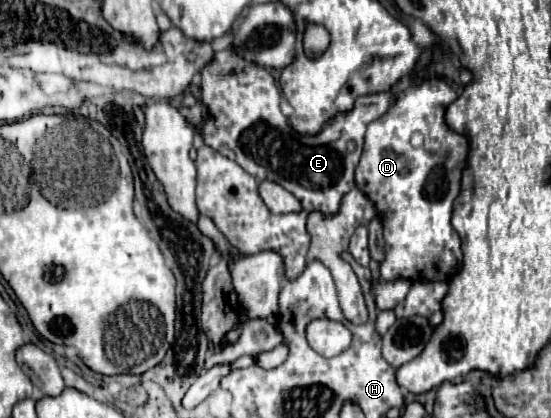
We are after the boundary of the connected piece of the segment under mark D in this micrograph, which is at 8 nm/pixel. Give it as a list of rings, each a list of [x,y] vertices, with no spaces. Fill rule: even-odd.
[[[442,79],[424,81],[422,85],[408,87],[400,93],[392,107],[366,129],[364,151],[356,167],[356,185],[374,203],[378,219],[384,225],[386,259],[380,263],[380,275],[384,281],[448,281],[460,271],[464,255],[460,249],[460,235],[452,229],[450,221],[454,203],[462,189],[462,175],[468,163],[470,145],[466,135],[452,131],[444,119],[448,105],[452,105],[458,95],[460,93]]]

